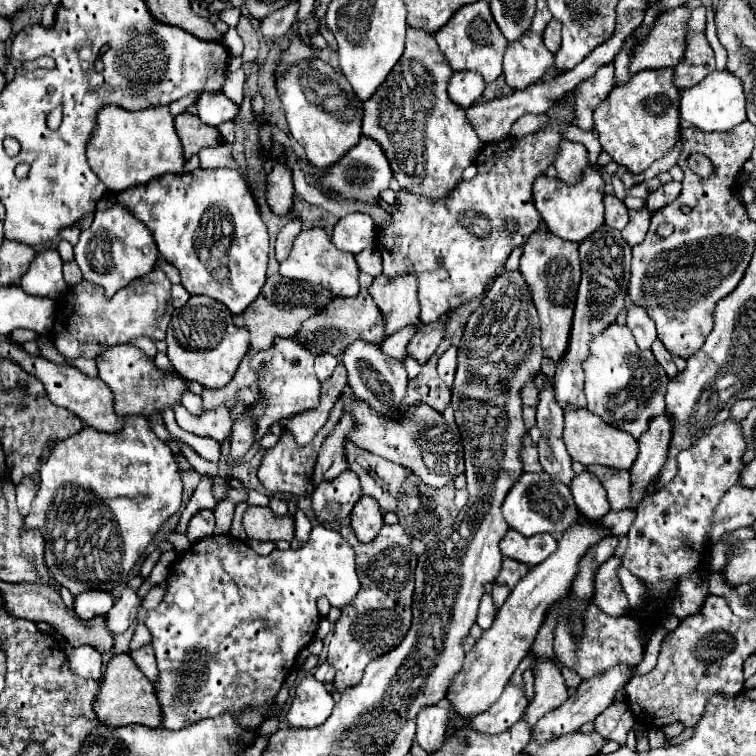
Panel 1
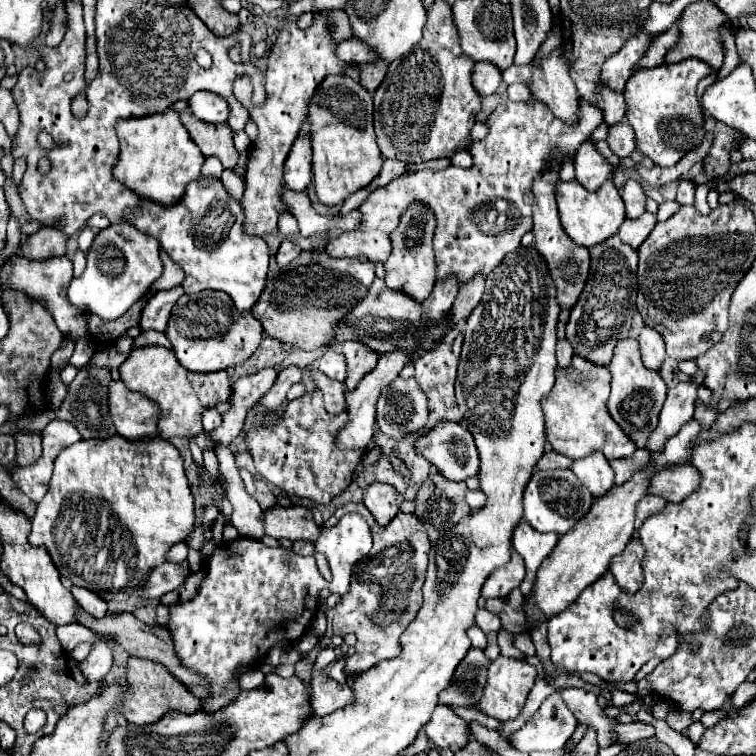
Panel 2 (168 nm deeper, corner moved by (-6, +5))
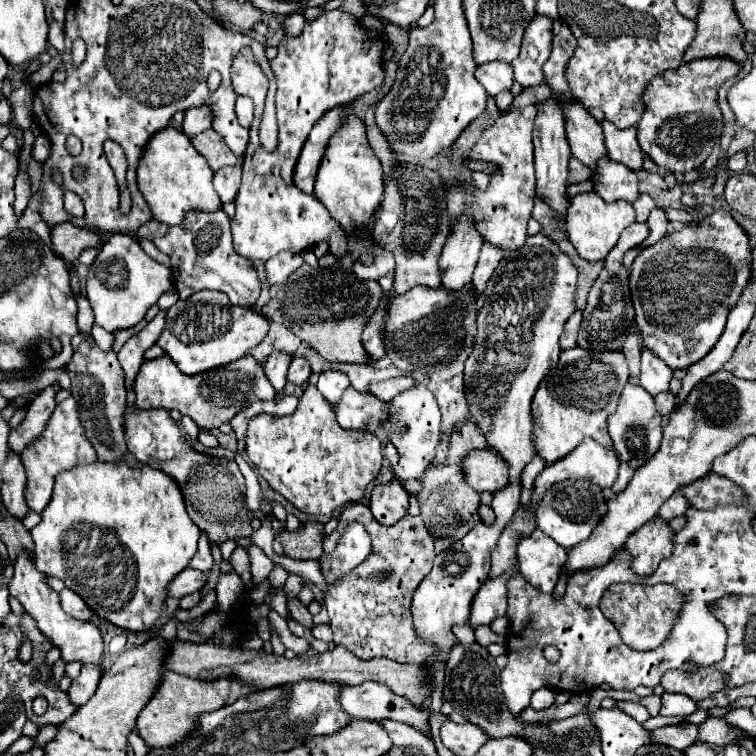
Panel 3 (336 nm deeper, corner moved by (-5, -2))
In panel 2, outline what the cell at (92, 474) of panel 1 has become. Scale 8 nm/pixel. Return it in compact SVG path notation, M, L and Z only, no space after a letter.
M114 435L106 439L82 439L56 457L54 475L44 501L32 517L28 541L32 545L46 545L60 575L70 577L76 587L90 589L106 601L126 601L146 581L146 575L166 561L166 551L176 541L186 541L192 531L194 497L180 451L160 437L126 441L122 435Z

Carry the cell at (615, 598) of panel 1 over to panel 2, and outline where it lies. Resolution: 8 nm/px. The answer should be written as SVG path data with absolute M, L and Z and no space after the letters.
M632 539L626 549L616 555L610 563L610 573L614 575L614 581L620 585L622 591L626 593L636 593L642 587L642 567L640 559L644 557L642 543L638 539Z

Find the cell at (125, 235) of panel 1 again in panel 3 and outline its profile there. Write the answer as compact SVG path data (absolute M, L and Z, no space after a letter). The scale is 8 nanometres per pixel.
M113 234L103 244L87 274L87 298L95 312L95 324L103 326L107 332L139 324L147 310L169 288L173 288L171 270L149 258L139 246L137 238L131 234Z

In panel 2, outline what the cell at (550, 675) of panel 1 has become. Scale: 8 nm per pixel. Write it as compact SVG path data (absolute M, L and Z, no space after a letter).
M564 687L560 691L560 695L562 695L564 703L570 707L570 711L578 717L580 723L586 723L596 729L600 747L608 747L612 743L610 731L616 725L616 721L610 721L602 715L602 707L596 701L598 697L592 691L584 691L584 689L576 689L576 687Z

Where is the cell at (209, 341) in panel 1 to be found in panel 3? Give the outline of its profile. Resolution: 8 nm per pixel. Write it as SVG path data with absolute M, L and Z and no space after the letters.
M203 290L185 300L177 300L177 304L169 308L157 346L171 356L181 372L201 374L207 368L217 368L249 354L249 350L265 338L267 330L269 318L265 318L261 312L233 306L225 294Z

